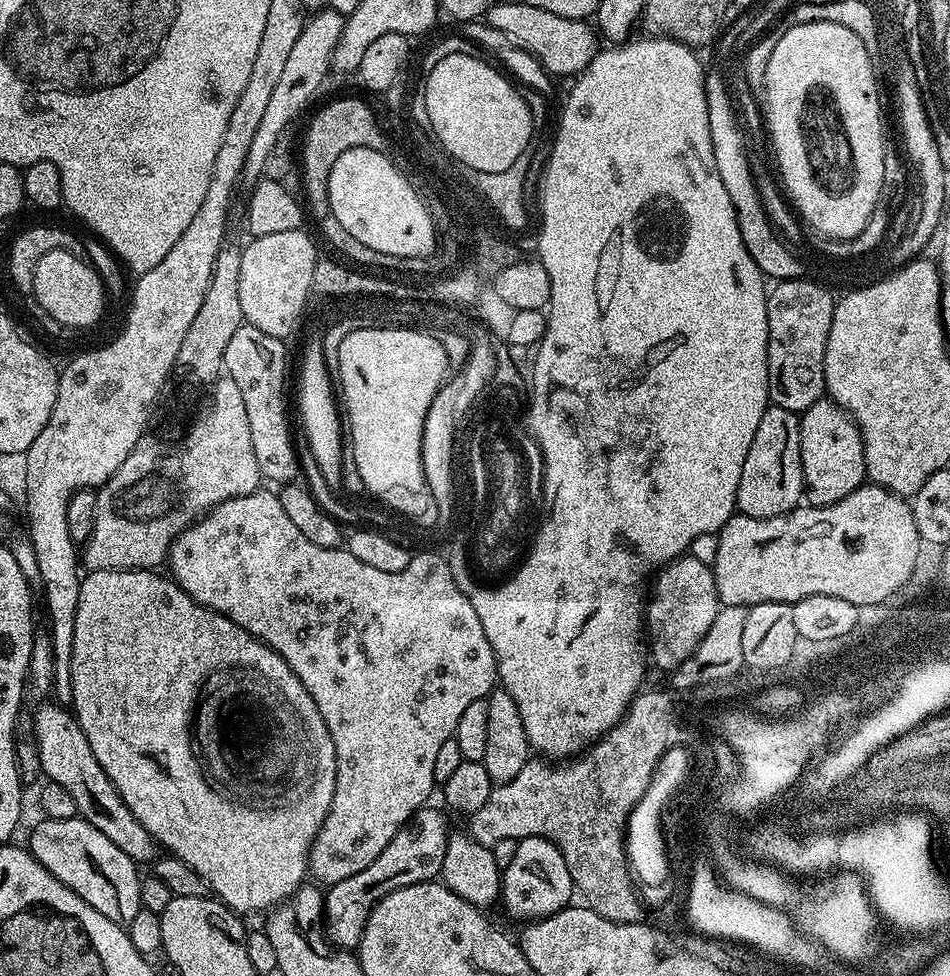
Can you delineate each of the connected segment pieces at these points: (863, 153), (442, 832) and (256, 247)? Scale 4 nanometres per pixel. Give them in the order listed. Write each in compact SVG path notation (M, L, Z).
M806 22L806 26L794 26L782 34L778 46L774 46L774 54L770 54L770 62L766 62L766 74L762 85L764 92L764 116L768 119L768 132L772 135L772 148L776 151L776 164L782 188L788 191L791 207L798 213L805 225L818 230L821 235L836 240L853 240L858 236L866 222L874 214L875 204L879 202L883 186L883 146L886 141L884 125L886 120L881 115L879 102L879 86L876 85L875 70L868 57L867 46L854 34L854 30L846 30L846 26L834 26L834 22Z
M425 806L419 808L400 827L398 834L394 834L394 838L390 838L386 850L382 850L382 854L378 854L378 858L374 858L374 862L370 862L370 866L366 866L366 870L358 870L358 874L333 884L327 889L324 897L323 919L326 921L327 939L334 942L335 947L352 950L359 945L373 906L376 905L378 900L386 898L386 894L394 894L394 890L402 890L402 886L414 886L427 880L436 880L439 877L442 870L442 858L446 858L446 846L448 845L450 827L448 828L447 818L438 809L432 807Z
M295 228L249 239L243 245L242 274L238 282L238 294L242 298L242 314L245 321L271 336L288 338L288 328L300 311L308 277L312 276L313 237Z

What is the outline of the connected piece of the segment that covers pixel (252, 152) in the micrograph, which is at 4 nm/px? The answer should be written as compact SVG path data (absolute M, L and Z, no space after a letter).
M325 7L316 10L304 21L302 34L298 34L298 42L290 49L290 54L284 64L283 73L276 83L274 94L270 94L270 102L266 106L266 114L262 114L262 123L258 125L258 131L254 134L254 142L250 142L250 150L246 154L243 183L251 186L257 184L264 175L266 158L270 155L270 149L274 142L289 131L292 119L311 102L316 96L316 91L324 84L324 79L330 76L332 55L334 46L338 46L340 35L344 29L345 17L339 16L334 9Z

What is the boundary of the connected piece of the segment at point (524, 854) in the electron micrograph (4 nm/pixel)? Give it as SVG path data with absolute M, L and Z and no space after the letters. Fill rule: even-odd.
M531 836L519 841L514 858L502 868L502 905L519 922L545 920L573 903L574 889L566 858L554 842Z

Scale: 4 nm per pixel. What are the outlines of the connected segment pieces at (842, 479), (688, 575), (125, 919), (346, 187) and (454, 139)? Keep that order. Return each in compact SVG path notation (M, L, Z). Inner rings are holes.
M827 398L814 402L800 418L800 453L804 475L803 499L811 507L821 508L846 498L865 483L864 443L858 427L844 409Z
M685 554L663 565L650 590L645 611L648 654L656 667L673 672L696 652L721 607L717 584L707 561Z
M75 816L70 819L42 818L40 820L33 828L29 840L26 841L35 860L46 867L46 870L54 874L59 881L62 881L68 889L74 890L88 905L93 906L94 910L98 910L100 914L110 918L111 921L127 926L142 907L140 903L140 881L142 878L136 870L137 863L122 850L119 850L118 846L106 837L106 834L95 829L80 817Z
M351 148L336 159L328 175L328 201L342 230L358 238L362 246L370 246L370 250L378 250L382 255L418 259L437 249L437 226L421 199L421 193L376 149Z
M457 50L452 60L430 78L428 113L442 138L460 161L472 160L476 168L500 168L509 164L519 148L524 148L526 126L533 121L532 112L520 97L521 89L499 67L491 68L476 56Z

